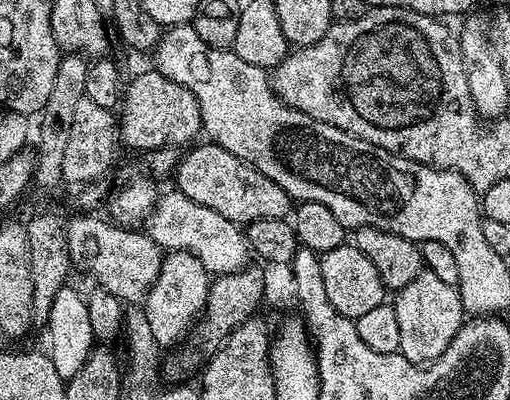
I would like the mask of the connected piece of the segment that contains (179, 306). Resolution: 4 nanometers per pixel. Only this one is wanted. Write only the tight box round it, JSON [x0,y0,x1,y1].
[142,250,210,347]

